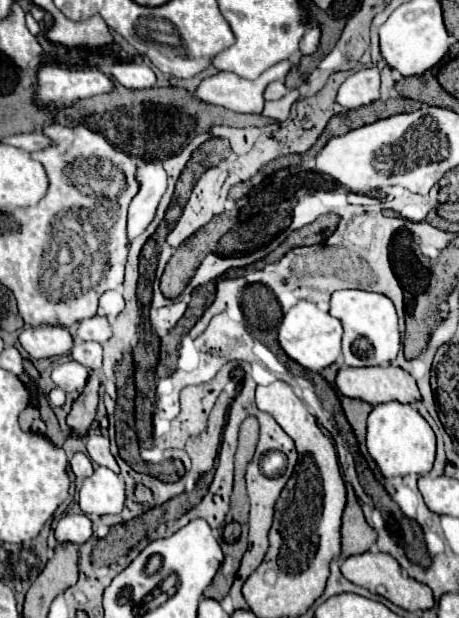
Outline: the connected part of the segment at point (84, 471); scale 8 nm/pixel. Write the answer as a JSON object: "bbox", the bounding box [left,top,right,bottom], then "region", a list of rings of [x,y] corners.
{"bbox":[70,453,94,479],"region":[[[76,453],[70,459],[70,473],[74,473],[76,479],[86,479],[86,477],[92,475],[92,471],[94,471],[92,461],[84,453]]]}

